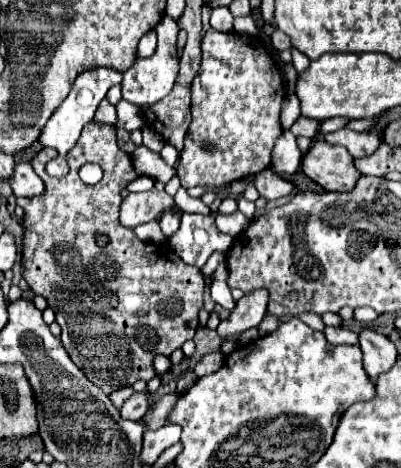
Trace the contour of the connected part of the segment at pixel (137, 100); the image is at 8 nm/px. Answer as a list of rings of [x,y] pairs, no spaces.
[[[164,16],[160,20],[160,24],[156,26],[156,34],[158,34],[158,46],[156,52],[150,58],[140,58],[132,64],[132,68],[128,68],[124,72],[124,80],[122,80],[122,98],[130,104],[136,106],[150,106],[154,102],[158,102],[160,98],[164,98],[172,86],[174,80],[178,76],[178,50],[176,50],[176,34],[178,34],[178,26],[166,24],[170,20],[170,16]]]

